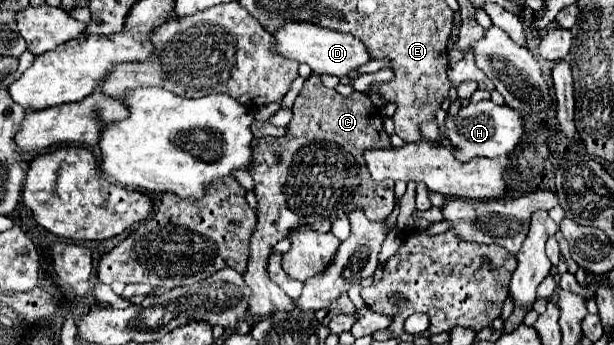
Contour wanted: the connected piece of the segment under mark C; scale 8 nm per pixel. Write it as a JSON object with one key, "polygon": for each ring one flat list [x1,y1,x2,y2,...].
{"polygon":[[311,75,295,99,287,135,281,139,261,137,255,141,251,177,255,181,259,207,257,225,251,237,251,259,243,275,253,293,249,301,251,315,271,317,277,311,295,309,295,303,267,275,267,257,271,247,291,229,323,219,335,221,339,217,347,217,349,209,357,207,365,209,367,217,373,221,385,219,393,211,394,182,373,181,363,159,365,151,371,149,393,149,389,135,383,129,381,111,373,107,365,93,343,97,329,91,321,83,319,75]]}

